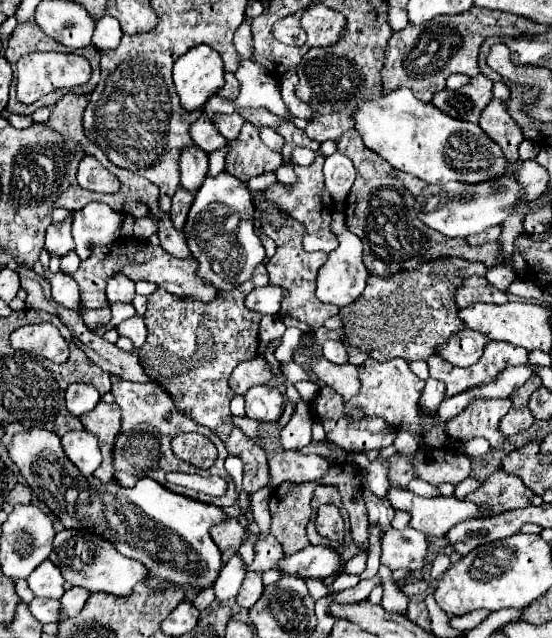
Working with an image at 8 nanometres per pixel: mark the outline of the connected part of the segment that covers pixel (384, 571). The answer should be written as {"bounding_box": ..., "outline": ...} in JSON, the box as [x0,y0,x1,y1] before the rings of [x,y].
{"bounding_box":[378,565,409,614],"outline":[[[381,565],[378,571],[378,575],[383,578],[383,600],[381,600],[381,608],[389,614],[403,614],[403,606],[409,604],[409,598],[391,582],[391,570]]]}

